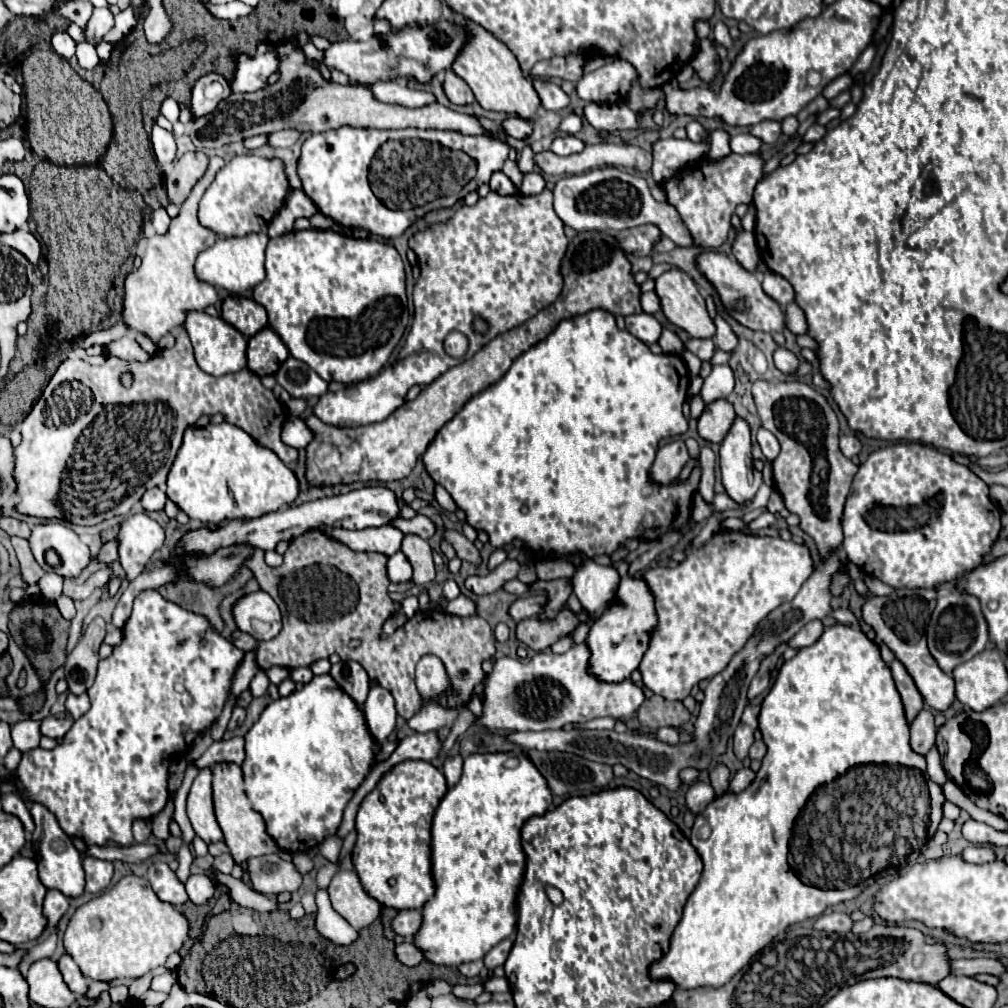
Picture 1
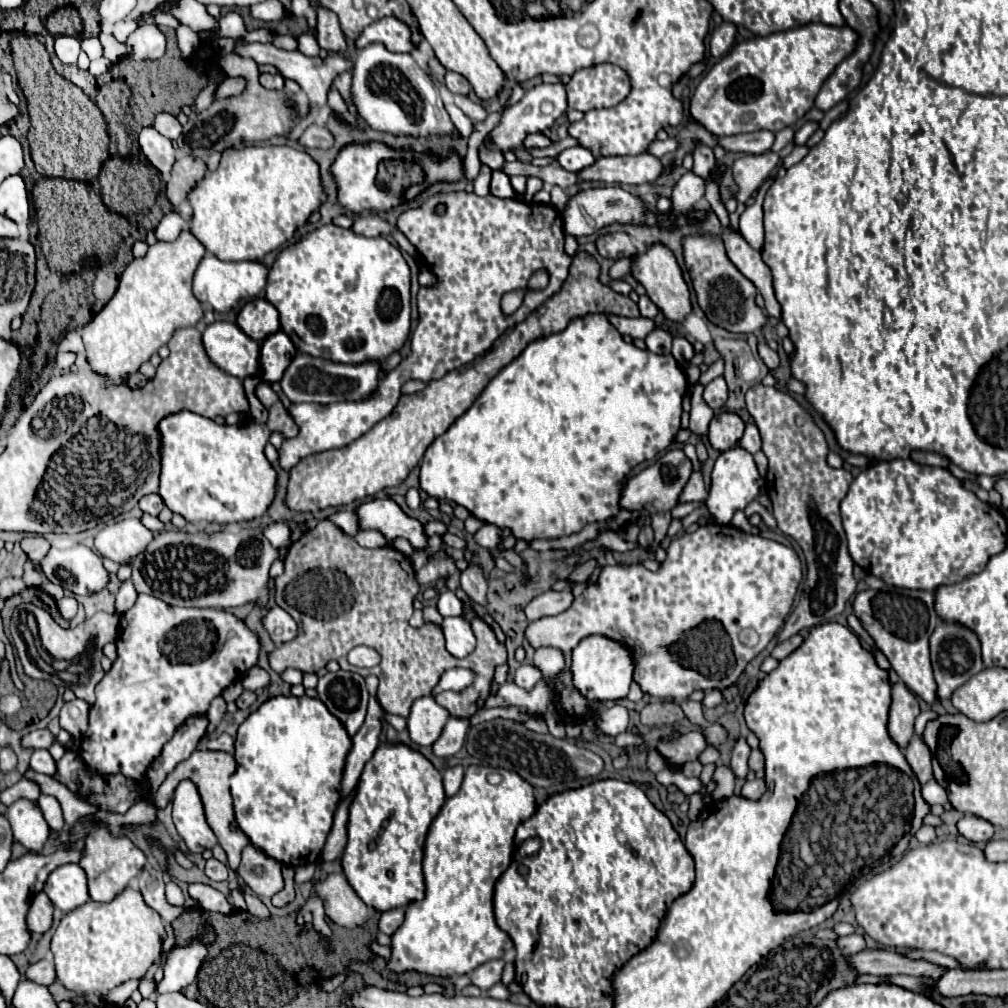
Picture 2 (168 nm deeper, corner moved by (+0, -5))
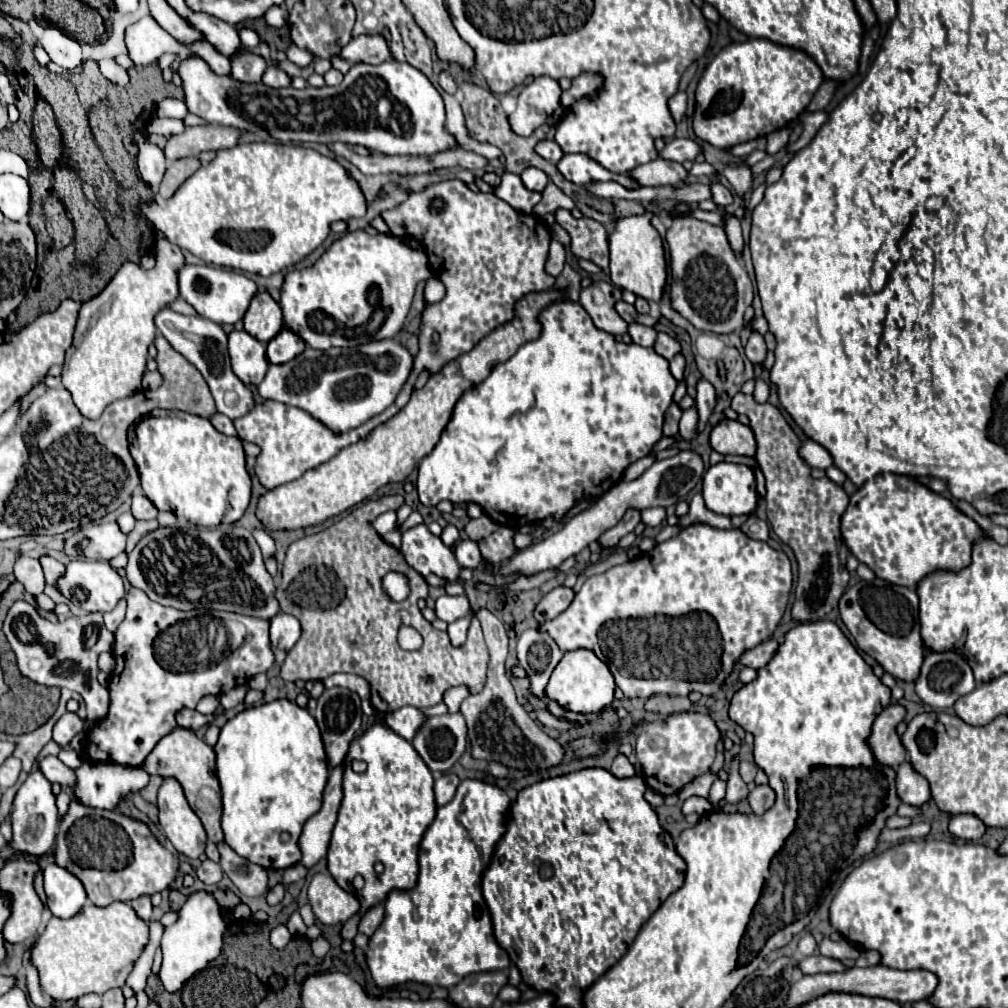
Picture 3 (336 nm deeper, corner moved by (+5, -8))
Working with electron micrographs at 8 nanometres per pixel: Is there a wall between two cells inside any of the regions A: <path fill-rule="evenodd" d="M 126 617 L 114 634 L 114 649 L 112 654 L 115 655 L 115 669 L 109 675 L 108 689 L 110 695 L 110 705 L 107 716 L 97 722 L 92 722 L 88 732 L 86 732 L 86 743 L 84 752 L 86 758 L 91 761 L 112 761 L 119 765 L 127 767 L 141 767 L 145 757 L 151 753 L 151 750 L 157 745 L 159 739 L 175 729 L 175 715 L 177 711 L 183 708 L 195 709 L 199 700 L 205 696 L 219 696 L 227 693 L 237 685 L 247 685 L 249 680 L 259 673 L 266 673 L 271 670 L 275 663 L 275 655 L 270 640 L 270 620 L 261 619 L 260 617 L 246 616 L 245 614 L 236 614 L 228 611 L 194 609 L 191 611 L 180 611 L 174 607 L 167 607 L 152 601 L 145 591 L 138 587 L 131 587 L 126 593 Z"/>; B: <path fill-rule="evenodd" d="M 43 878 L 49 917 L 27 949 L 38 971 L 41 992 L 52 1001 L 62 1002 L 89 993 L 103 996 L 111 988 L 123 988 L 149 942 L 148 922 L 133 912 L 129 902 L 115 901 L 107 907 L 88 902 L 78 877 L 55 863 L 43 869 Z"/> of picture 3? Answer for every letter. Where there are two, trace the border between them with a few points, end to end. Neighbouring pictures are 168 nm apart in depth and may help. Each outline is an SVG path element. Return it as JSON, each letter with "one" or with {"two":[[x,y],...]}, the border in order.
{"A":"one","B":{"two":[[87,901],[74,915],[68,918],[49,915]]}}

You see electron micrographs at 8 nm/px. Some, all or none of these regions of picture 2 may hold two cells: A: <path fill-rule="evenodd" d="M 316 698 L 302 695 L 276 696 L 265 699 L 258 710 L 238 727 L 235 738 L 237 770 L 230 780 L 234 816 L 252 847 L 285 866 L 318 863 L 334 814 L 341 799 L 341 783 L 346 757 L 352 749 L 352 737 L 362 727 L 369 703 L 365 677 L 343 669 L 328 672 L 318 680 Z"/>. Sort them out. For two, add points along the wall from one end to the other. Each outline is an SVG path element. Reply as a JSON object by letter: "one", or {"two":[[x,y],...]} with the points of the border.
{"A":{"two":[[316,697],[345,727],[351,737]]}}

